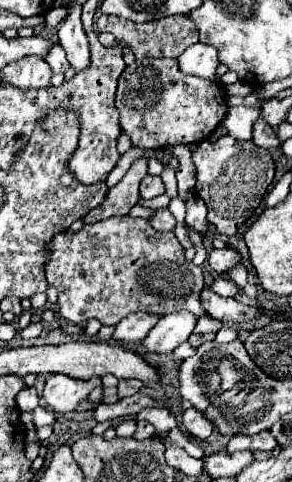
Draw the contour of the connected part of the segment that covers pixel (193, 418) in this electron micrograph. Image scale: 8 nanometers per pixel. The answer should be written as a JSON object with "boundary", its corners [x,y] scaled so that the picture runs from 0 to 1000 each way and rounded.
{"boundary":[[[634,849],[627,886],[654,907],[668,907],[682,915],[702,915],[736,890],[729,878],[716,869],[702,869],[702,861],[688,861],[688,853],[675,853],[675,849]]]}

